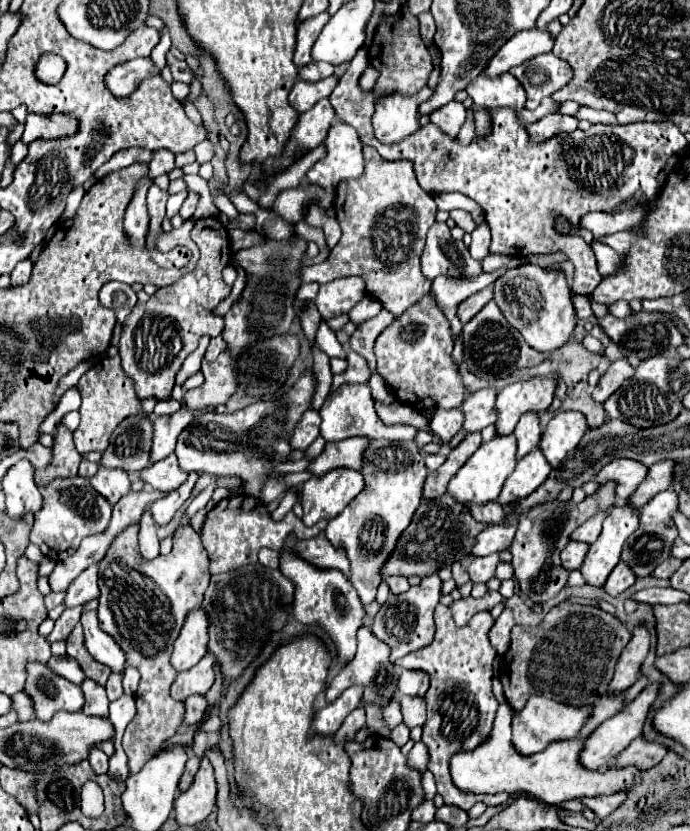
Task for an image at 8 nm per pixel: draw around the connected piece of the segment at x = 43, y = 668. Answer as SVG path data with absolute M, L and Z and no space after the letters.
M30 664L26 666L28 680L26 692L34 700L36 716L42 722L48 722L56 712L78 712L84 706L82 688L68 682L66 678L54 674L46 664Z

